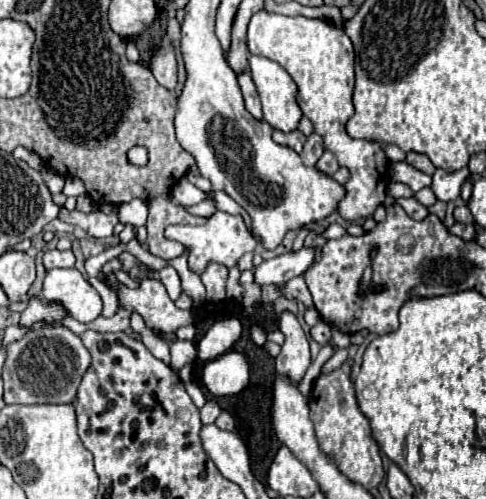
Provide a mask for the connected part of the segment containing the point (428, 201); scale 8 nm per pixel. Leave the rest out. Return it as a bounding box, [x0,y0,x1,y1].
[414,187,438,207]

